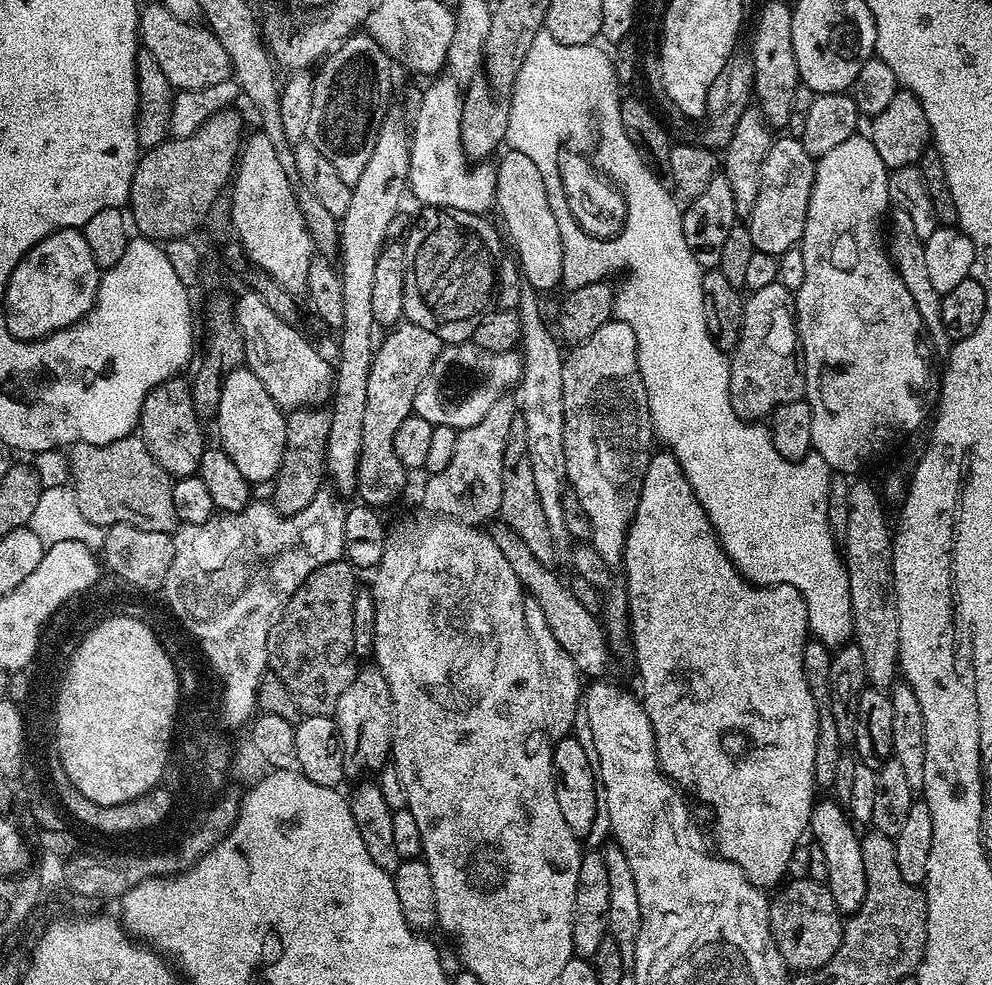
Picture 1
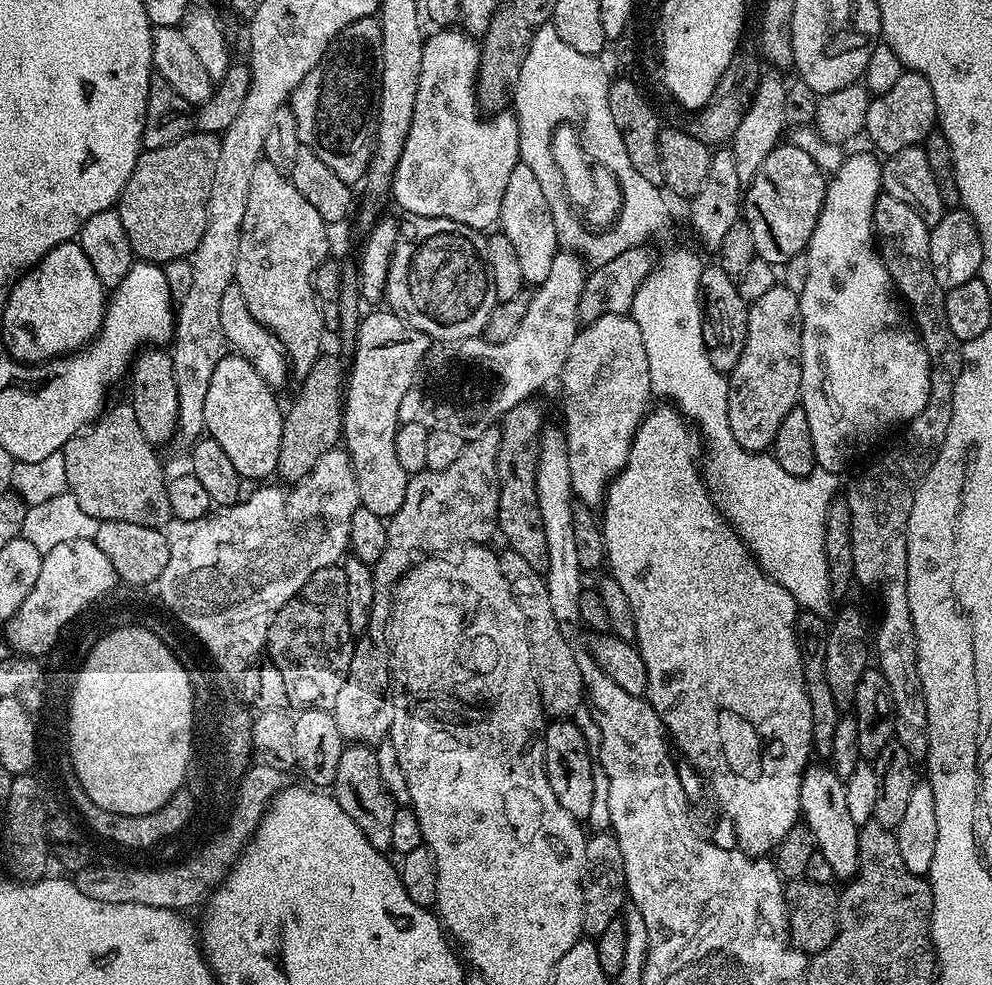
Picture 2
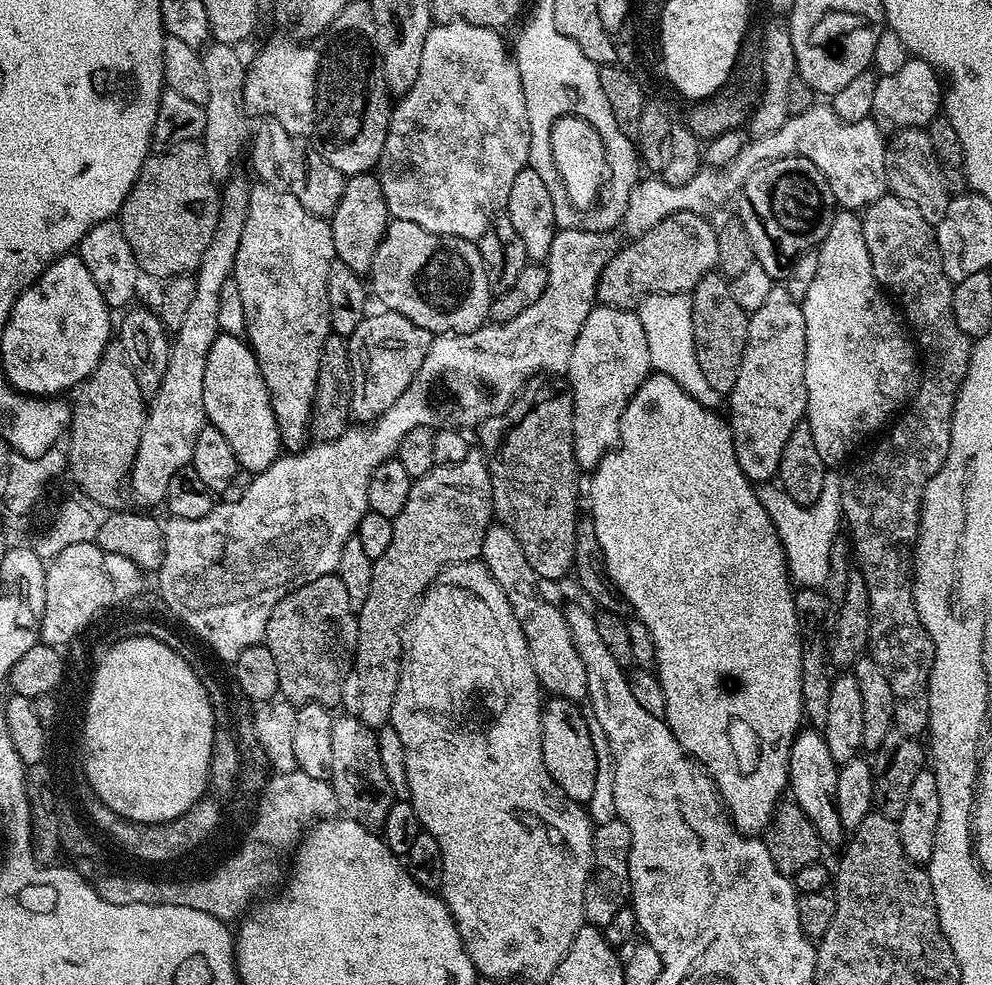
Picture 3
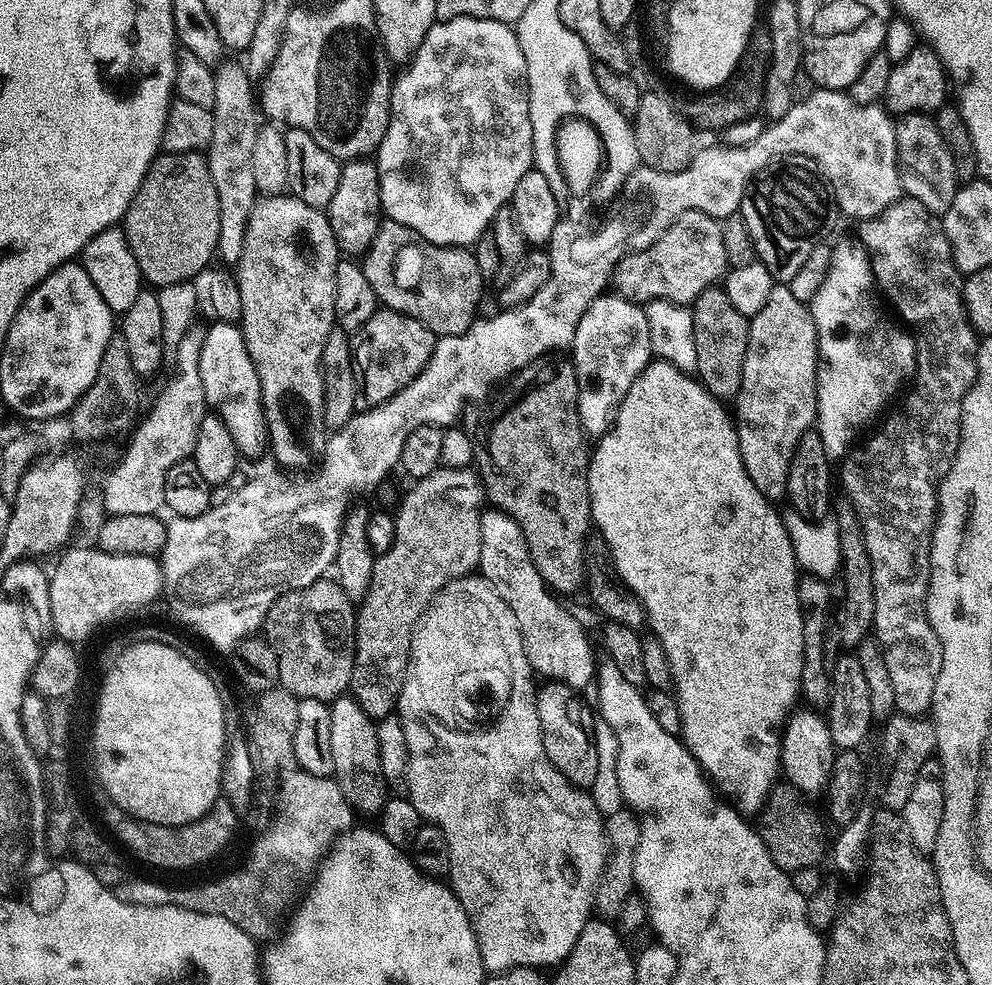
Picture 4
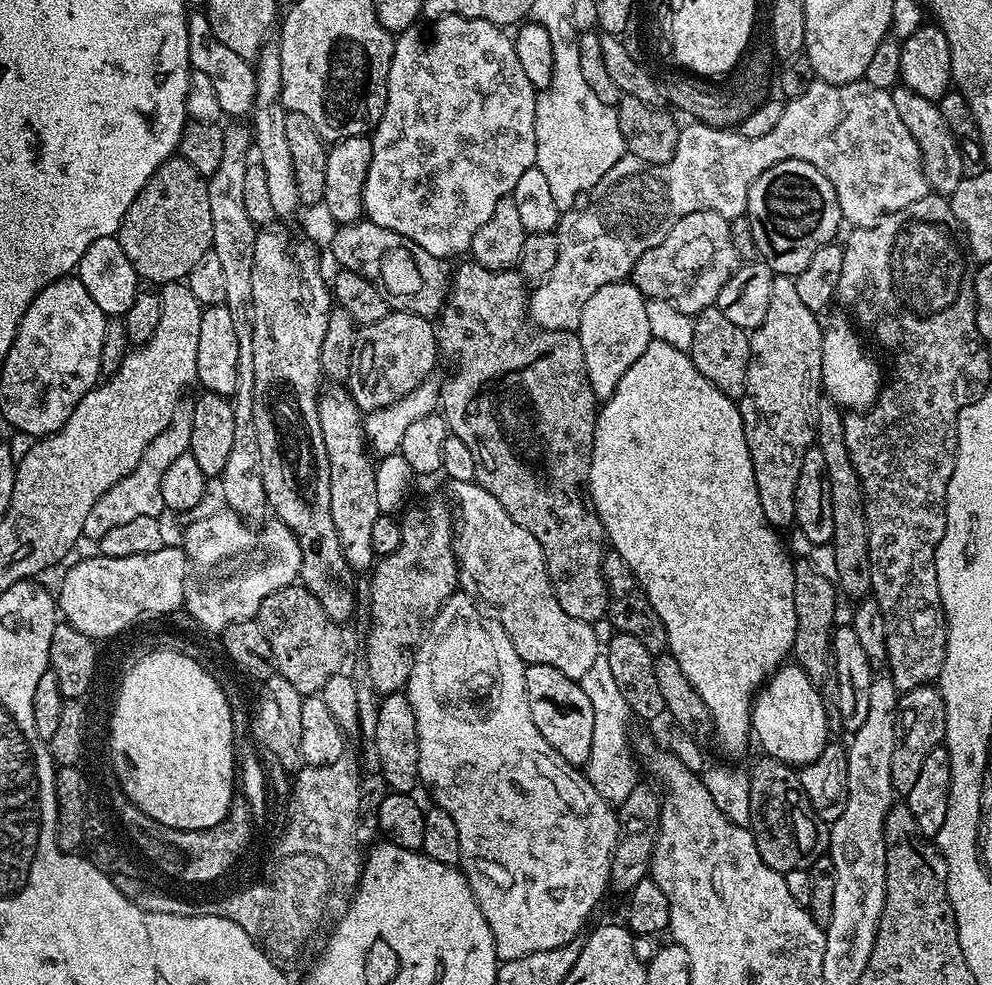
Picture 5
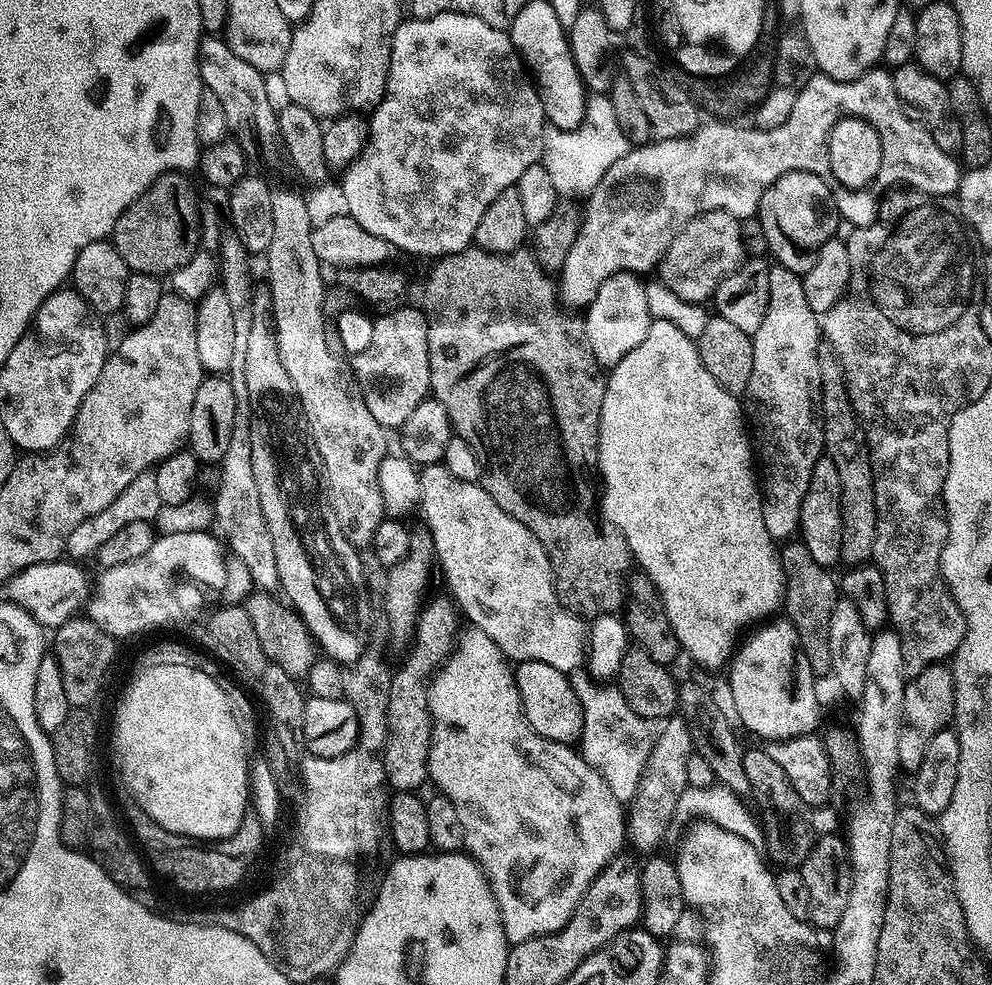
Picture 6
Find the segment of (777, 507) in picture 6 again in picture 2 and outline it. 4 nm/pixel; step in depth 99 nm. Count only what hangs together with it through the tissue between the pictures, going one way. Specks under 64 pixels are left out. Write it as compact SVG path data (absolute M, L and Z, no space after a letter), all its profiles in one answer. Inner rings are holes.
M777 286L771 288L770 290L766 290L766 294L762 294L762 298L751 301L748 309L746 346L738 358L738 366L734 366L734 370L728 376L728 417L730 418L730 430L734 434L734 438L738 442L738 446L742 446L747 452L767 453L774 442L774 434L778 434L778 422L782 422L782 418L786 418L786 414L790 414L790 410L800 404L800 383L802 382L802 366L800 365L801 342L802 318L800 317L800 298L797 293L792 292L786 287Z

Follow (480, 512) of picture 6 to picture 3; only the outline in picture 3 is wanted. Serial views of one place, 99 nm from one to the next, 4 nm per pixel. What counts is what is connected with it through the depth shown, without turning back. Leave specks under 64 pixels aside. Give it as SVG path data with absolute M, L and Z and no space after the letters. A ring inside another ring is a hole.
M493 523L492 527L486 530L480 556L492 577L502 586L522 626L528 657L534 666L534 674L538 678L541 689L552 696L561 696L567 700L587 701L586 666L582 666L582 658L578 658L578 650L574 650L574 638L570 638L570 626L559 607L555 608L550 601L540 597L540 592L536 589L538 578L532 573L530 562L526 562L526 554L522 554L522 546L518 538L514 538L512 531L503 524Z

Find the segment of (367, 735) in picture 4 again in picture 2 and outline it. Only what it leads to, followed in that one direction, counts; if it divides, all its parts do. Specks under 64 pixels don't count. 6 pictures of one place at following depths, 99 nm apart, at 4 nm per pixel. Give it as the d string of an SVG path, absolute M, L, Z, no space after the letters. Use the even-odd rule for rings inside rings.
M355 742L345 745L342 757L339 758L338 773L335 774L332 794L342 810L346 811L350 818L353 818L354 824L365 835L370 846L379 852L387 853L393 844L391 833L398 805L382 786L377 751L371 745Z

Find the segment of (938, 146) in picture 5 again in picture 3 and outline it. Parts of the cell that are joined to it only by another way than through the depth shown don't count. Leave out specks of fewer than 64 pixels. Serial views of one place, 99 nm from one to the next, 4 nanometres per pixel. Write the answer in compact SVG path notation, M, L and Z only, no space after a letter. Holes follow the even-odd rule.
M907 128L895 133L887 141L887 145L888 192L918 206L922 218L926 218L926 222L930 222L933 226L942 222L942 218L946 218L950 193L944 181L944 172L940 169L938 154L934 154L934 145L930 142L927 131L923 128Z

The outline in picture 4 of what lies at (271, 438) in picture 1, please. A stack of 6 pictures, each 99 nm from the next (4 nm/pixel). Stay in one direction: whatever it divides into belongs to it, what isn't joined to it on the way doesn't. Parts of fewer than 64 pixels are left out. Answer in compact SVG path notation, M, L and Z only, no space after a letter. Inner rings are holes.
M212 322L212 325L207 325L204 333L204 341L202 342L202 354L198 358L198 370L202 370L202 390L206 394L206 405L215 415L222 418L222 422L226 422L226 430L230 430L230 435L234 440L234 446L237 447L239 455L246 458L246 456L260 456L265 455L268 448L268 431L264 425L264 411L262 410L262 398L260 397L260 379L256 373L254 362L250 358L250 354L246 350L246 342L244 341L243 331L235 323L232 322Z

